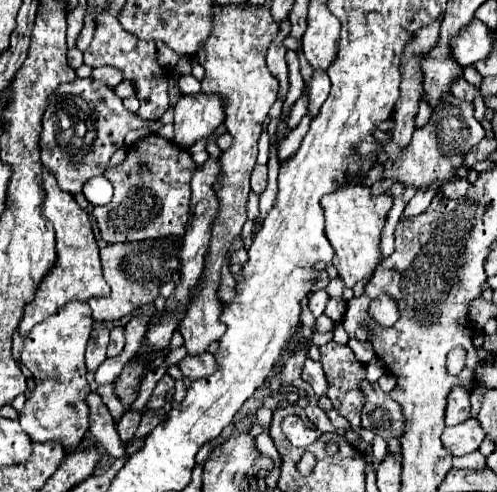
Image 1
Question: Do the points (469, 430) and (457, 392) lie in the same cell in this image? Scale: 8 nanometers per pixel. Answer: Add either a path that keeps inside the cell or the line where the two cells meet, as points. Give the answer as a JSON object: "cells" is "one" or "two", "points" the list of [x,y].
{"cells":"two","points":[[445,426],[459,425],[462,424],[464,421],[467,421],[469,418],[471,418]]}

